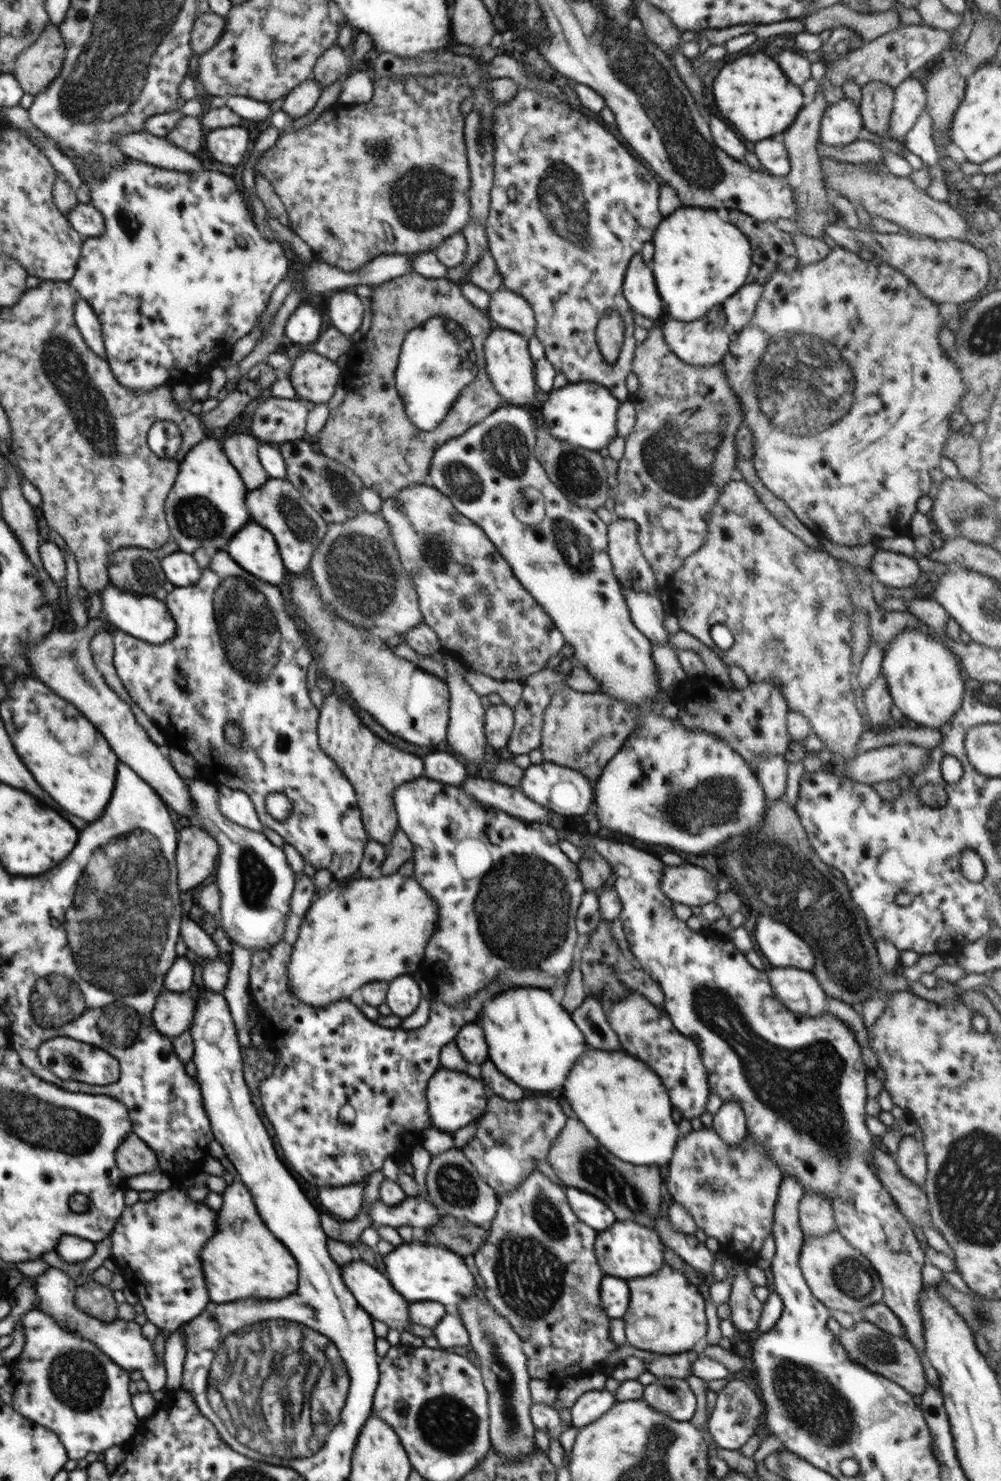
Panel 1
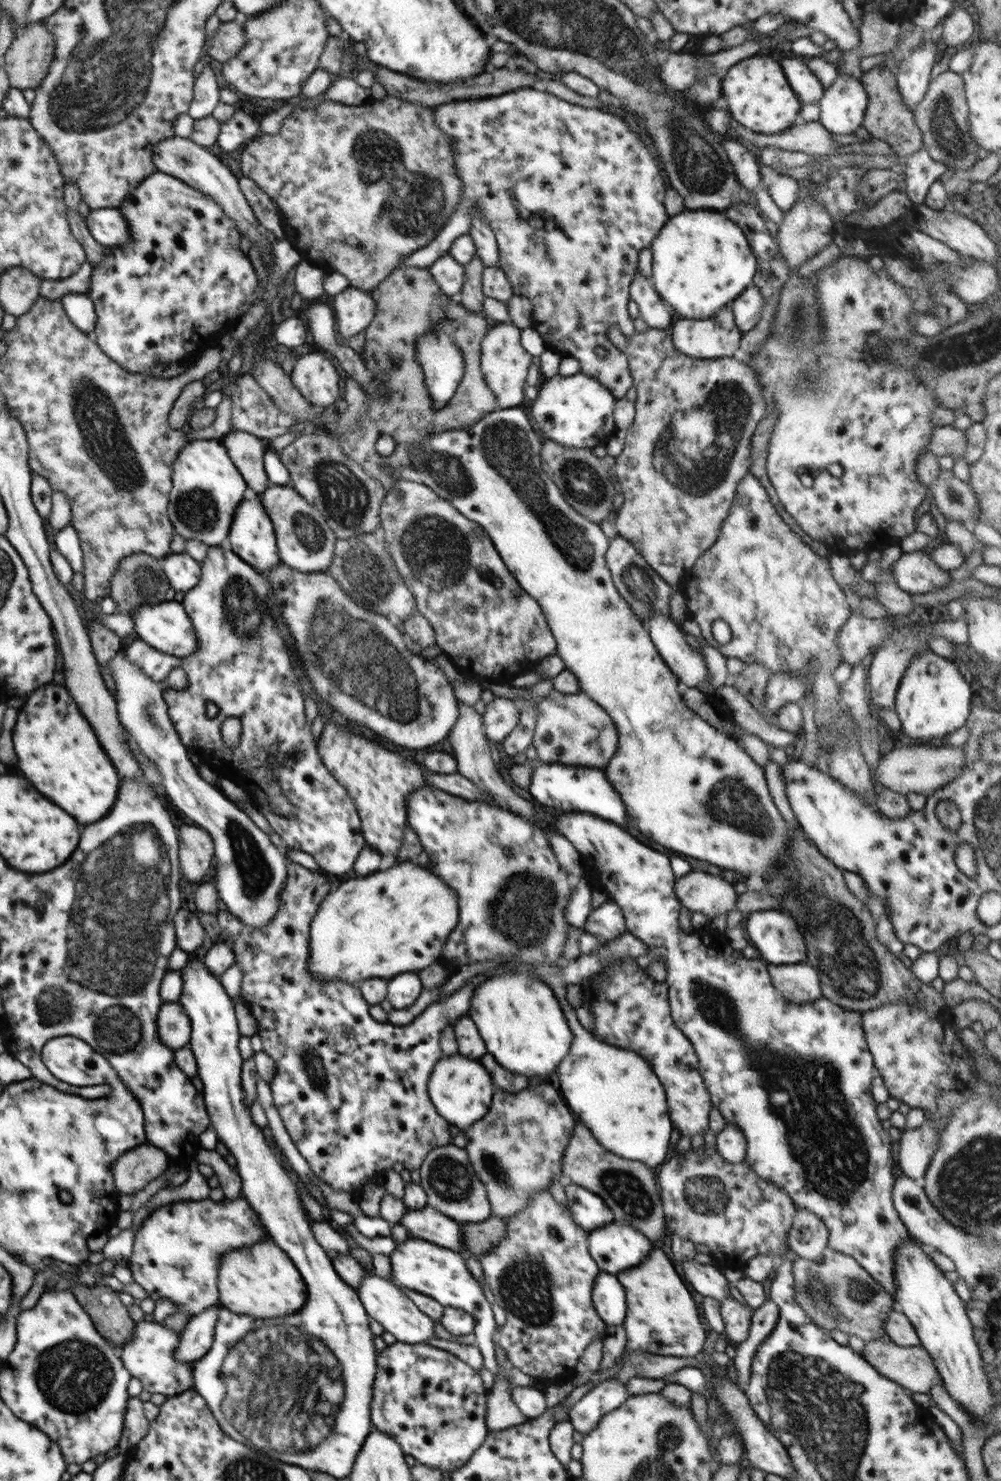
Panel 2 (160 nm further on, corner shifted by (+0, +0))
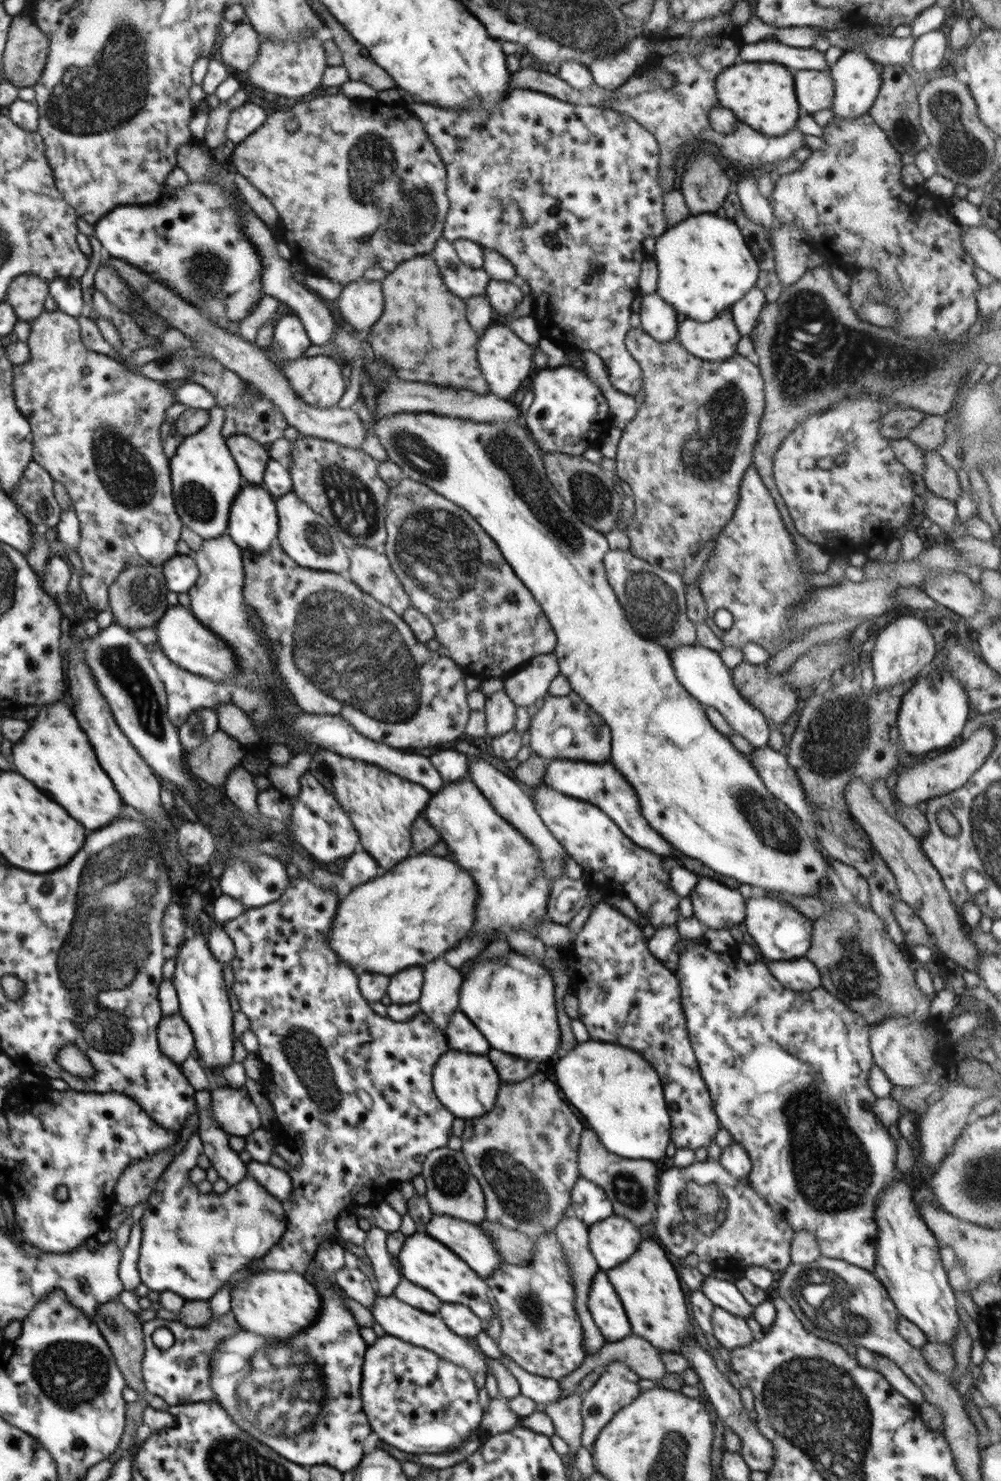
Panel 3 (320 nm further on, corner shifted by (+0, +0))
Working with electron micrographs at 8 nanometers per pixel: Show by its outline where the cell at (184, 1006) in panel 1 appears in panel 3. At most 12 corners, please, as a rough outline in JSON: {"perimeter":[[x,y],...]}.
{"perimeter":[[180,1012],[157,1028],[160,1050],[178,1066],[195,1048]]}

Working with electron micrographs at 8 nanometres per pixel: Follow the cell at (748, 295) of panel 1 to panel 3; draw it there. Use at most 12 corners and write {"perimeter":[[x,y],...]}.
{"perimeter":[[757,286],[732,306],[741,337],[750,335],[767,305]]}

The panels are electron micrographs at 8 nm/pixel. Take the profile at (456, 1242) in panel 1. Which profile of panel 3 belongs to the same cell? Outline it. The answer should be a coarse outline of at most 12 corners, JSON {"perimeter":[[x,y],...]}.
{"perimeter":[[489,1220],[480,1226],[506,1263],[533,1262],[534,1238]]}

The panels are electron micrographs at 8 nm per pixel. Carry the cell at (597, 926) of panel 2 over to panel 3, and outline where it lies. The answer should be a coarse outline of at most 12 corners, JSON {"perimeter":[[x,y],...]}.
{"perimeter":[[593,906],[578,1020],[660,1074],[672,1142],[720,1129],[681,988],[636,923]]}

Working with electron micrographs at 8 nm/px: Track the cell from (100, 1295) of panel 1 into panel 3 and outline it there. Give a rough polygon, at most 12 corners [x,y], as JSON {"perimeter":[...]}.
{"perimeter":[[119,1301],[96,1307],[98,1326],[138,1401],[143,1323]]}

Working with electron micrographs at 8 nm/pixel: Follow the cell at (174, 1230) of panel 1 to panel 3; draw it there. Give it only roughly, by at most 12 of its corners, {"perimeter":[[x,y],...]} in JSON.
{"perimeter":[[195,1132],[147,1199],[138,1272],[209,1302],[287,1229],[250,1176],[220,1198],[188,1174]]}

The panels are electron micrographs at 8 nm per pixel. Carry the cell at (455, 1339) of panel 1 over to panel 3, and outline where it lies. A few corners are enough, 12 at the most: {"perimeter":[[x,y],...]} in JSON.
{"perimeter":[[443,1303],[438,1316],[453,1334],[475,1338],[484,1329],[468,1306]]}

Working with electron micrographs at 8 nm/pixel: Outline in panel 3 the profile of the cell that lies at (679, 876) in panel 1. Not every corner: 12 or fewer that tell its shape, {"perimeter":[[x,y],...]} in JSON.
{"perimeter":[[700,876],[688,897],[708,929],[745,920],[747,898]]}

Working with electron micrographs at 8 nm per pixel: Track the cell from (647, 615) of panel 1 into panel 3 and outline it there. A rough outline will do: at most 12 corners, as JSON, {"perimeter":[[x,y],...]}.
{"perimeter":[[670,648],[680,684],[754,748],[768,719],[734,686],[720,653]]}

